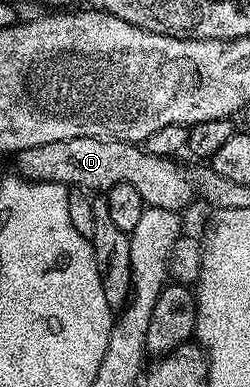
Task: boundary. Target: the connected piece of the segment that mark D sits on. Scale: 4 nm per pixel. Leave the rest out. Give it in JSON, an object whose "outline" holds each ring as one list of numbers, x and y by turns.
{"outline":[[81,137,80,139,60,139,60,143,44,143,44,147,32,147,31,149,25,149,16,154,16,161,18,161,17,172,21,176,25,177,27,182,30,183,47,183,52,182,57,185,64,185,67,187,73,187,78,191,91,191,90,189,98,189,94,191,105,191,116,187,116,183,132,183,132,187,136,187,136,191,140,191,140,199,144,199,147,206,151,209,173,209,175,211,182,211,182,208,189,203,190,200,195,200,196,190,194,187,194,182,192,180,191,174,189,172,185,173,177,164,177,160,168,157,157,157,152,155,146,150,141,144,132,141,110,141,108,139,92,139,91,137]]}

